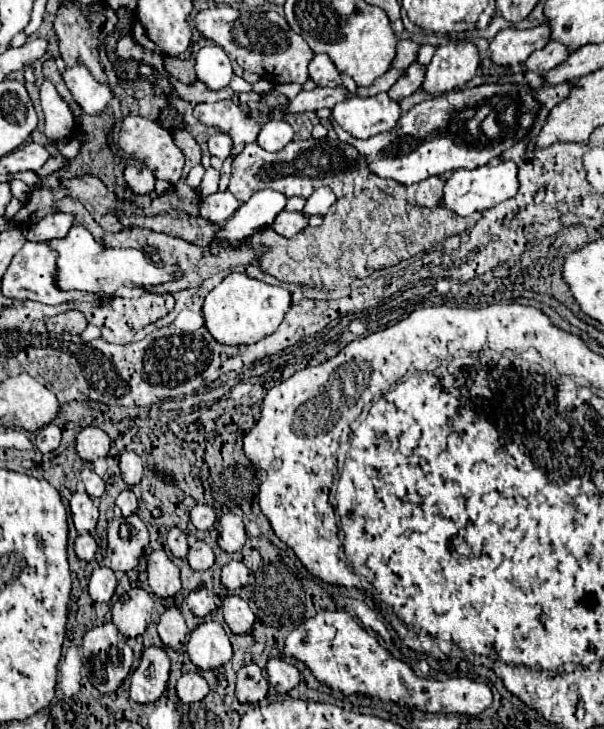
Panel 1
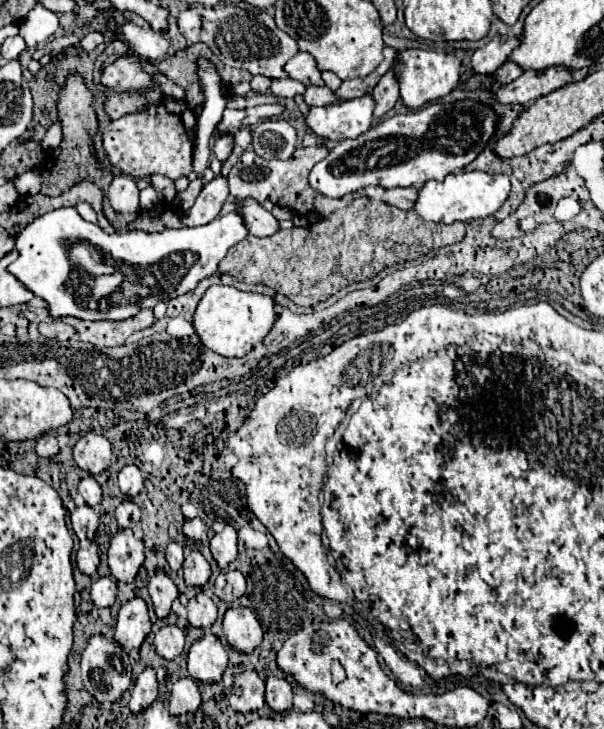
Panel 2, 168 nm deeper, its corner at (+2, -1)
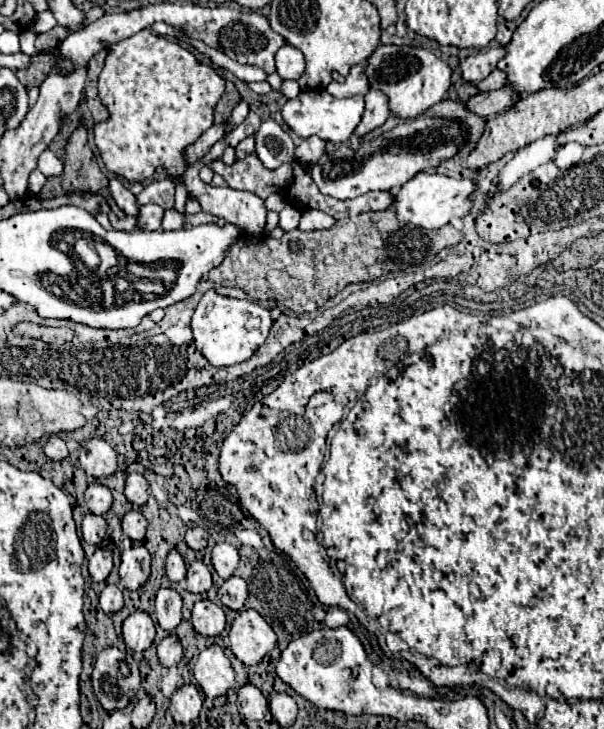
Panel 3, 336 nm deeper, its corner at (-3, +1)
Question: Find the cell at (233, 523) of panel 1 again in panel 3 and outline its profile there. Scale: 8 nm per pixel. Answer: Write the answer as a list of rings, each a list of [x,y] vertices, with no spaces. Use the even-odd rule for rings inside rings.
[[[227,542],[215,544],[211,556],[213,556],[213,568],[219,574],[219,578],[225,580],[237,570],[239,552],[237,552],[237,548],[233,544],[227,544]]]

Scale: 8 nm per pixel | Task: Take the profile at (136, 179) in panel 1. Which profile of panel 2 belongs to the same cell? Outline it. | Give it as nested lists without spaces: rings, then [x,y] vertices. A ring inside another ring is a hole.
[[[116,174],[110,190],[108,190],[108,200],[112,204],[112,208],[116,212],[140,212],[140,204],[138,204],[138,186],[134,182],[134,178],[126,176],[126,174]]]

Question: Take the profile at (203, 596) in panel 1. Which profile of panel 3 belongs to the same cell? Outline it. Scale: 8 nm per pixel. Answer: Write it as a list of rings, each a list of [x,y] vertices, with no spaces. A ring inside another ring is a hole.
[[[199,600],[193,606],[193,626],[203,636],[217,636],[225,628],[225,612],[211,600]]]

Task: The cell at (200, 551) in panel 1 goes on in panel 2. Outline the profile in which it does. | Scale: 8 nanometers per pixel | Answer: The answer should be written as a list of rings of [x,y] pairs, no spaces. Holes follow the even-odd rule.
[[[198,550],[186,556],[182,570],[184,570],[184,580],[188,586],[204,586],[210,578],[210,564]]]

